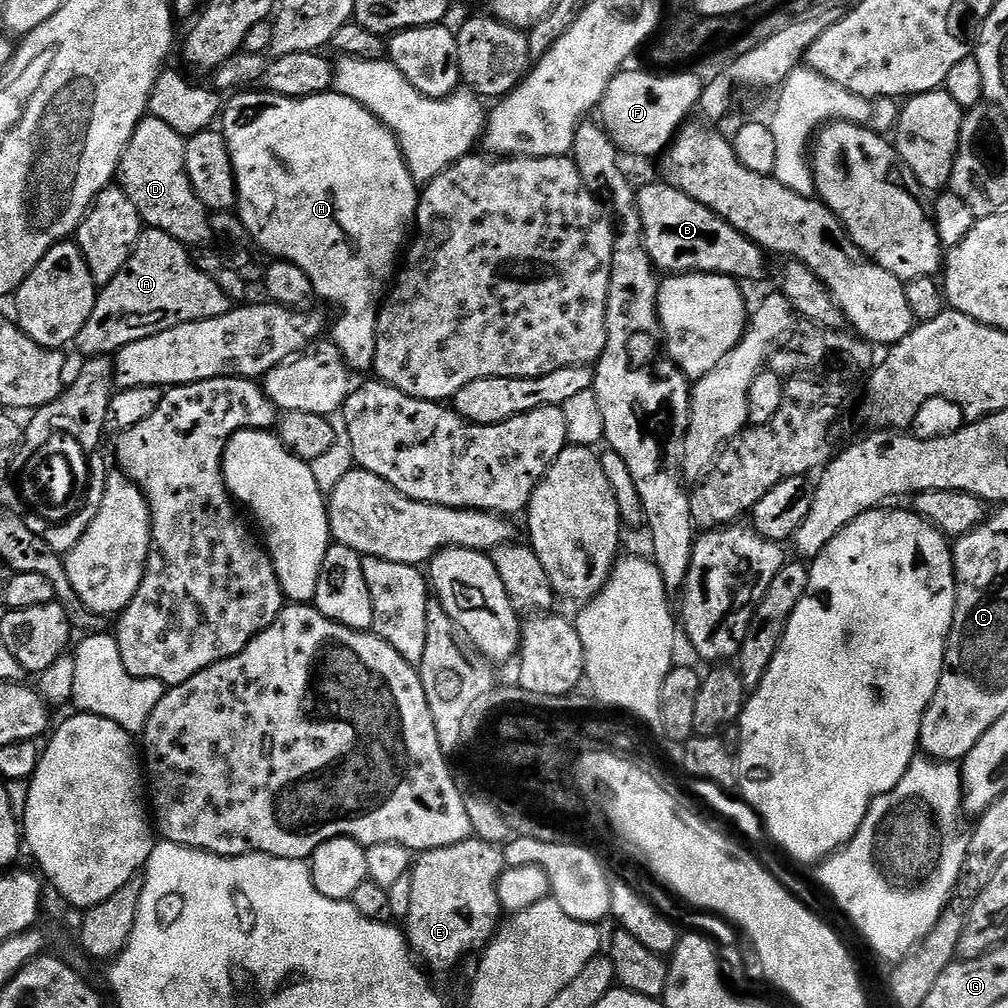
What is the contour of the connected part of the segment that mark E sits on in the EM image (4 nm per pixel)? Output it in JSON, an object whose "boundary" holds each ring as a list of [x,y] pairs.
{"boundary":[[[475,838],[454,846],[432,848],[415,857],[410,869],[412,885],[406,939],[411,951],[421,961],[424,959],[429,969],[448,972],[471,952],[476,954],[488,947],[502,923],[496,883],[504,870],[503,851],[495,844]]]}

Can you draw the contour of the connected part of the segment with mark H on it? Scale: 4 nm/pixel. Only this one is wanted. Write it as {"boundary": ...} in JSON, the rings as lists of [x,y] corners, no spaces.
{"boundary":[[[267,90],[259,91],[241,91],[236,94],[241,94],[241,96],[234,97],[229,104],[227,101],[222,108],[222,124],[224,120],[222,131],[228,143],[234,174],[236,175],[235,211],[261,253],[269,252],[269,257],[285,260],[294,266],[298,266],[298,270],[302,270],[302,274],[306,274],[306,278],[310,278],[313,293],[317,297],[321,296],[322,299],[329,300],[334,307],[340,308],[340,317],[333,324],[331,321],[330,324],[330,332],[332,328],[330,339],[332,343],[338,346],[342,358],[348,363],[348,367],[353,373],[371,373],[373,371],[374,350],[376,349],[376,331],[378,330],[380,306],[386,295],[386,289],[397,271],[398,257],[409,239],[410,229],[413,227],[416,218],[416,207],[420,205],[420,192],[416,179],[412,177],[406,166],[396,135],[378,117],[370,114],[370,110],[366,110],[366,106],[354,102],[354,98],[346,98],[334,90],[323,92],[317,96],[301,96],[299,98],[278,96],[276,93]]]}

